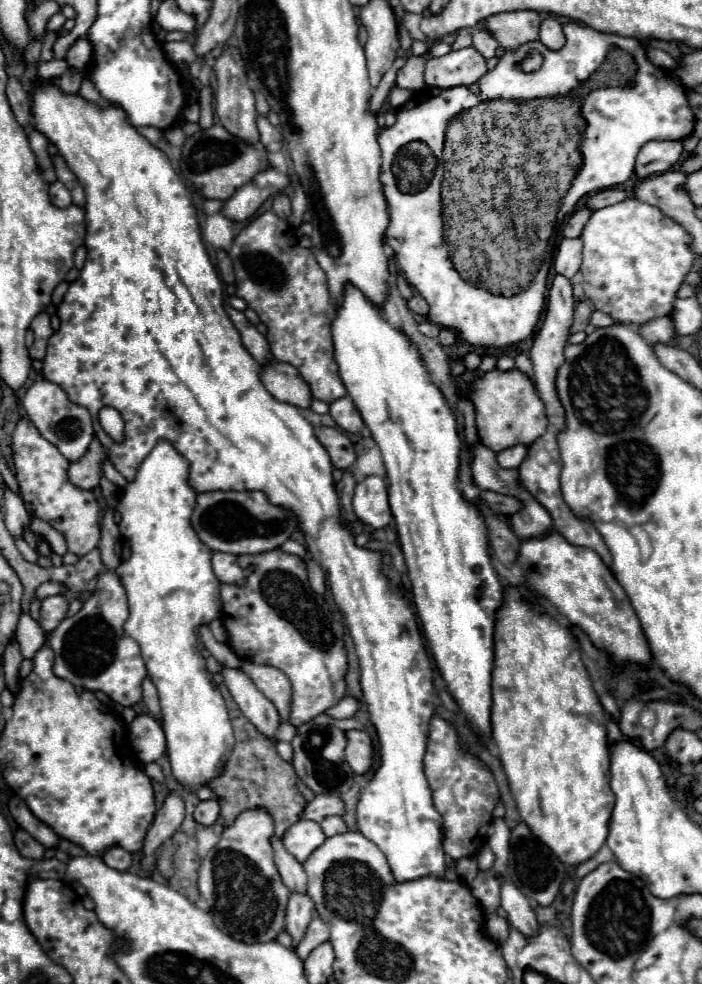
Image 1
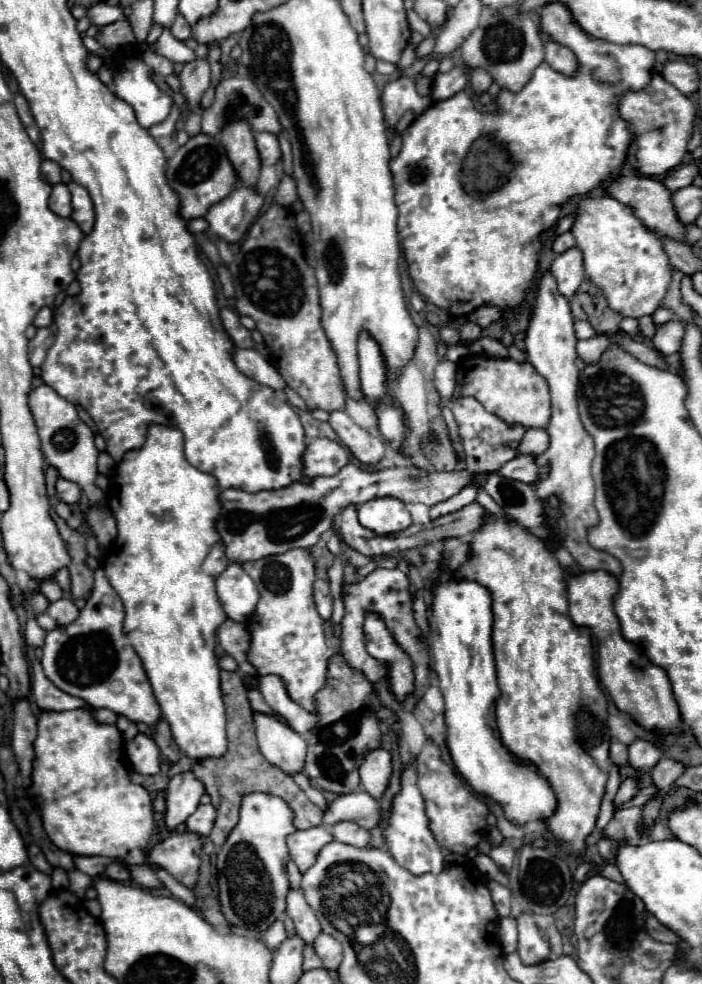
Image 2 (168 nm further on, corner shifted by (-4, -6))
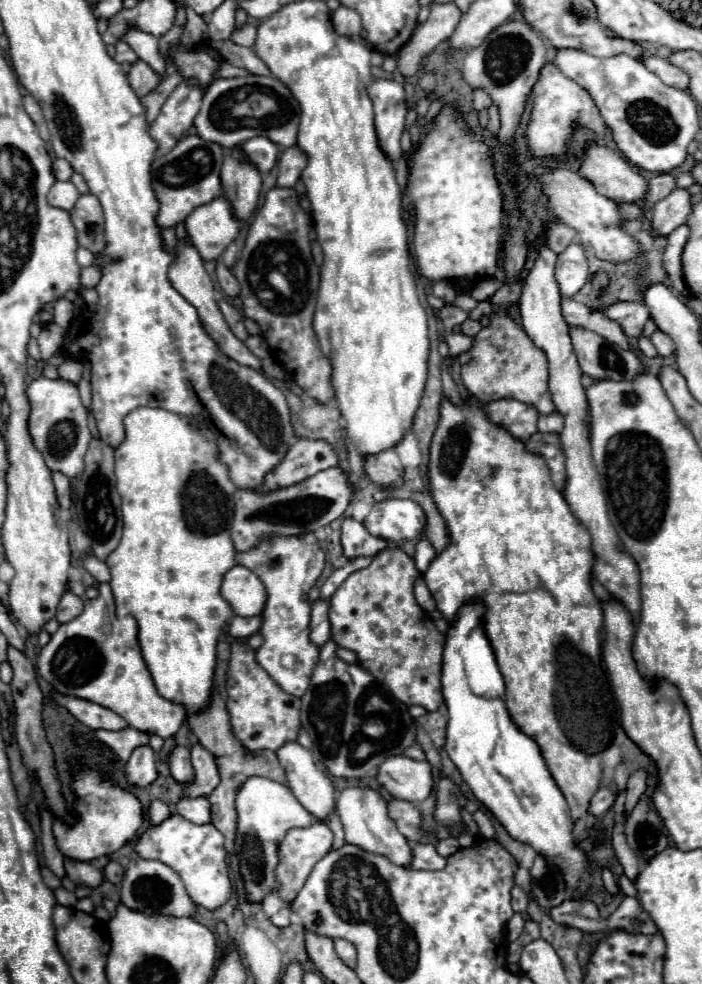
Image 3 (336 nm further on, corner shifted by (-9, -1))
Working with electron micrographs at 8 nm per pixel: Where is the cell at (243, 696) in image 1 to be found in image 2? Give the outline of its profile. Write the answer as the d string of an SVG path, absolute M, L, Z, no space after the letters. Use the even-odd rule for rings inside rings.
M254 713L254 725L260 753L268 763L288 775L304 773L306 741L296 731L264 713Z

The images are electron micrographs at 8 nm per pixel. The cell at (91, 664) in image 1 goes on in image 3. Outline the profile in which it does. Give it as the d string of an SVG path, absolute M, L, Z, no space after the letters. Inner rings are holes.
M99 584L99 596L85 602L81 616L59 626L49 644L41 648L37 670L57 692L101 704L125 718L129 726L147 734L169 738L187 718L184 706L173 704L159 696L153 678L143 662L137 630L121 630L119 618L115 616L113 590L109 584Z

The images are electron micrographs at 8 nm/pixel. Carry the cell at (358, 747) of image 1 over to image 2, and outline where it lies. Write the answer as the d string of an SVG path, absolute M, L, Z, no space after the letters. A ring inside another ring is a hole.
M376 749L376 753L368 753L364 765L360 767L362 789L372 797L380 799L388 787L392 775L392 755L386 749Z

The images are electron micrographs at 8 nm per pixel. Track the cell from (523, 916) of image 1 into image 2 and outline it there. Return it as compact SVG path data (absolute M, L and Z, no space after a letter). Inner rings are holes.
M528 913L518 915L518 955L524 965L538 965L550 959L550 947Z

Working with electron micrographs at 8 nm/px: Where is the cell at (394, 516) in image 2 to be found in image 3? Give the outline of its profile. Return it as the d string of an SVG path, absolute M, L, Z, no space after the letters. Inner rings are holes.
M387 498L373 504L363 524L373 536L381 536L413 556L427 518L421 506L413 500Z

